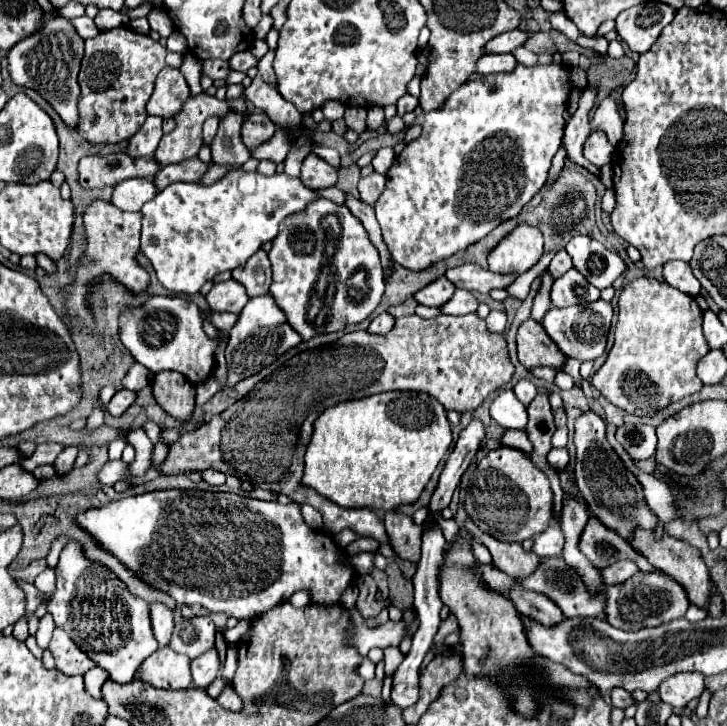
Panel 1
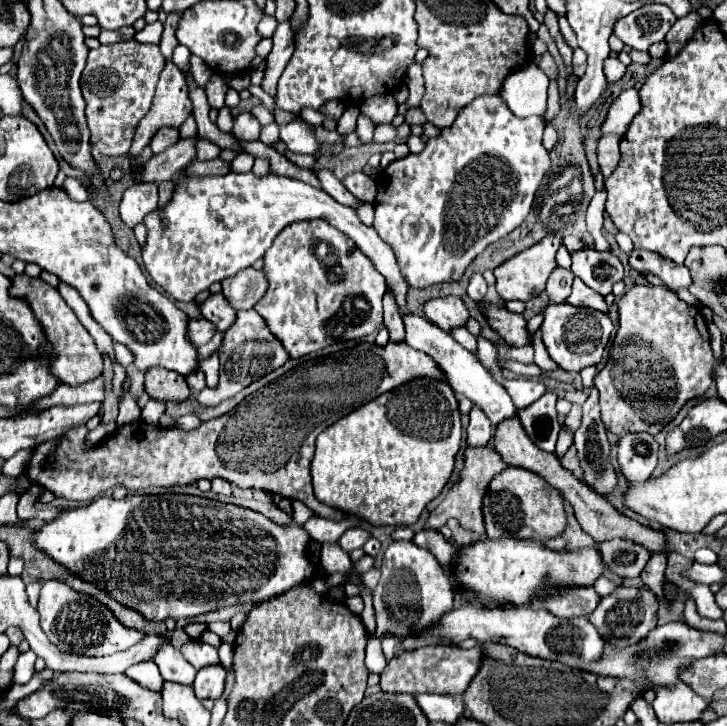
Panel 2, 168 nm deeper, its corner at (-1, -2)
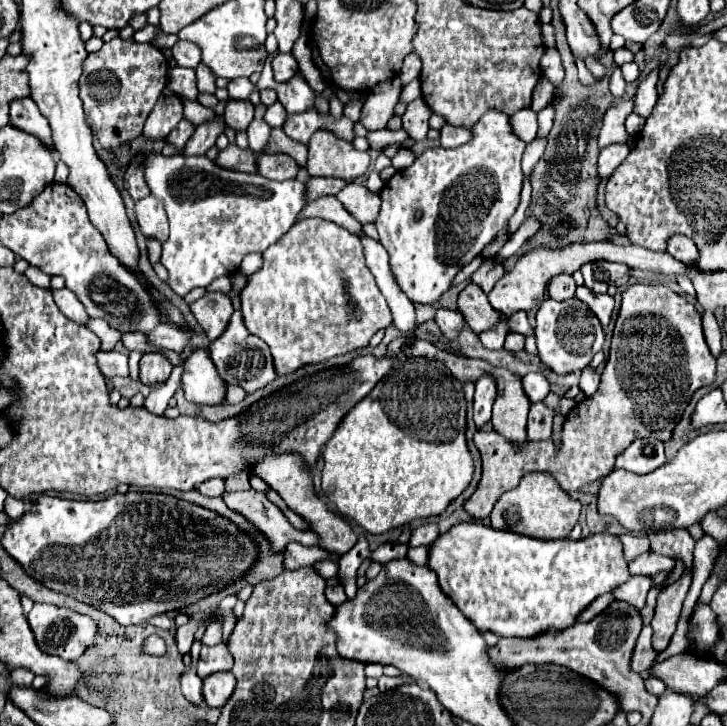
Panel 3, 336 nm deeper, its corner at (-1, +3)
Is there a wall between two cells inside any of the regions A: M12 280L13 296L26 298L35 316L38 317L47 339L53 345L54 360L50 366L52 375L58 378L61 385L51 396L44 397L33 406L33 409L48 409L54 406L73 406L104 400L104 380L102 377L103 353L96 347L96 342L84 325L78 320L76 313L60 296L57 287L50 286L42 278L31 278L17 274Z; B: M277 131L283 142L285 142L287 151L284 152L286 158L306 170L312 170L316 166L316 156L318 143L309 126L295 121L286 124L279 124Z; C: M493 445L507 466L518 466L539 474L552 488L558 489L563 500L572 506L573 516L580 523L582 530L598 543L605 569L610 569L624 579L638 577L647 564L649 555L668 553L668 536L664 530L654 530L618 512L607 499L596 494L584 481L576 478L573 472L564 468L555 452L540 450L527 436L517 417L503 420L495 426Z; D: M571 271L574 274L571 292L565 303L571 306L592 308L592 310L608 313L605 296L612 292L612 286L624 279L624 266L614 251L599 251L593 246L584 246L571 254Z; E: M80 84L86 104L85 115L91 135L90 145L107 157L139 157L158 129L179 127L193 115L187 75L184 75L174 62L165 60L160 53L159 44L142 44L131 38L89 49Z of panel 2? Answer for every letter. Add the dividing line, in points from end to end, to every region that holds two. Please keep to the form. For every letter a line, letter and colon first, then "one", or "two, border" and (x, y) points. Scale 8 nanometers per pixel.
A: two, border (101, 375), (73, 385), (61, 384)
B: two, border (287, 150), (290, 149), (299, 154), (314, 155)
C: two, border (598, 544), (607, 539), (622, 537), (640, 544), (649, 554)
D: two, border (574, 277), (579, 277), (587, 285), (604, 296)
E: two, border (166, 60), (158, 76), (149, 107), (135, 128), (130, 144), (130, 154)

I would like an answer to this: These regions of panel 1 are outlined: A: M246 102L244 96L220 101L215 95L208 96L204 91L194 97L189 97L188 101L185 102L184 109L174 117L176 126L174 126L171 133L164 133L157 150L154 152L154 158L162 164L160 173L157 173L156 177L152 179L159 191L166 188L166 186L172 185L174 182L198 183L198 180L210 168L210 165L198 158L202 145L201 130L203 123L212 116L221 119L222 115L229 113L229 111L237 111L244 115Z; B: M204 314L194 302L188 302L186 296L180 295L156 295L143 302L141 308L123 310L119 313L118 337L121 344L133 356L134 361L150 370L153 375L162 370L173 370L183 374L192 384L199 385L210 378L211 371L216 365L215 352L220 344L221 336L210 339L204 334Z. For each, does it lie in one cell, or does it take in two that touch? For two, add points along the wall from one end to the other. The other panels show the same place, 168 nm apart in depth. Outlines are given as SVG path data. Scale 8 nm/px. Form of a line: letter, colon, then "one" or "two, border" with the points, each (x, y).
A: two, border (197, 157), (189, 157), (182, 161), (162, 166)
B: one

